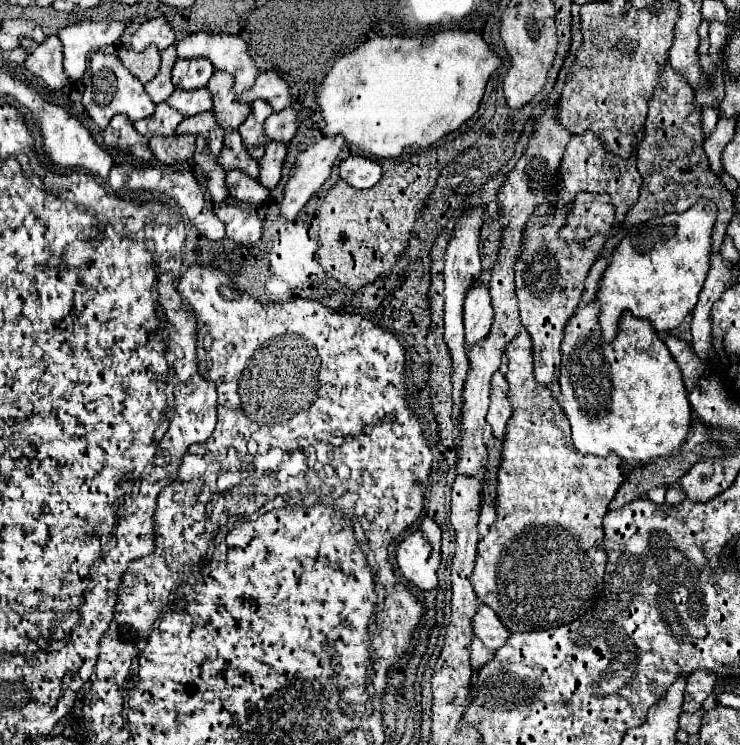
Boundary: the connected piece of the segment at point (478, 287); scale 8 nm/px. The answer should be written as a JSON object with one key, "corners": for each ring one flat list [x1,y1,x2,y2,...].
{"corners":[[476,280,464,300,464,328,466,328,466,344,472,346,488,334,492,326,492,306,488,286]]}

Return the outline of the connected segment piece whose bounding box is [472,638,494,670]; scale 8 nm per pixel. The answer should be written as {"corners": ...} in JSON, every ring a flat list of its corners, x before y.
{"corners":[[472,640,472,668,480,668,482,664,486,664,490,658,494,656,492,650,484,648,484,644,480,644,480,640]]}

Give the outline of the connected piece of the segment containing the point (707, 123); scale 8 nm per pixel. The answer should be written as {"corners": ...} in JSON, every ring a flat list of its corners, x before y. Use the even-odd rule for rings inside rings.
{"corners":[[702,106,702,134,704,134,704,138,710,136,716,122,718,122,718,110,712,106]]}

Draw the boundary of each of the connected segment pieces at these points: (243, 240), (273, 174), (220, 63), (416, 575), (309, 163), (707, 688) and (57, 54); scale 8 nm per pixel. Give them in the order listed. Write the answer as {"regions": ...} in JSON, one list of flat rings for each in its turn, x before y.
{"regions":[[[224,204,216,210,216,216,226,224,226,236,242,246,252,246,262,236,262,220,246,208]],[[270,142,270,144,266,146,264,156,260,158,260,176,258,176,258,182,260,182,264,188,272,190,272,188,278,184,284,158,286,158,286,144]],[[198,32,186,36,176,48,178,58,208,58,216,70,232,74,236,94,250,88,258,76,246,44,238,36]],[[424,518,420,528,396,546,396,562,404,578,420,590,438,586,436,568,440,564,442,530,432,518]],[[330,136,314,146,306,148,296,156,292,166,292,176,284,186,284,196,280,202,280,216,288,222,304,208,304,204,318,192,318,188,330,176,332,164,344,146,342,136]],[[696,670,688,676,686,680,686,690,684,690,684,710,686,712,696,712,702,702,712,694,716,684,716,676,704,670]],[[48,36,42,44,32,44,26,48,28,58,24,66,42,78,48,88,62,90,68,84,68,78,62,68,62,44,58,36]]]}

